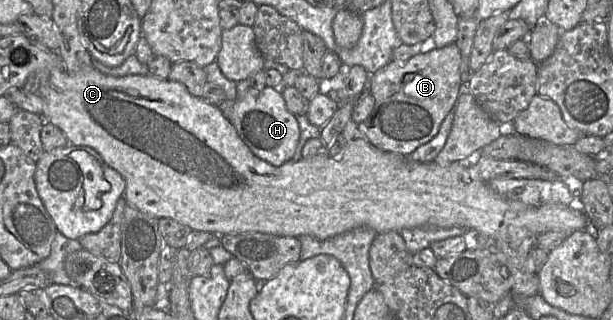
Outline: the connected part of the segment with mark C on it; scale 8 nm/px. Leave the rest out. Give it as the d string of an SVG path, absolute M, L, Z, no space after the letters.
M62 61L62 66L54 67L51 70L48 82L39 86L38 95L43 101L43 112L41 116L45 122L49 122L58 127L65 134L68 143L76 146L88 146L94 149L108 166L122 175L126 182L124 198L128 204L146 215L156 219L170 218L188 226L191 230L205 231L214 235L239 234L245 232L262 232L298 238L301 235L311 235L317 239L325 240L358 227L368 227L378 234L389 231L396 231L400 234L400 231L403 229L412 229L421 226L437 226L441 228L457 227L466 231L474 231L476 234L488 238L493 242L501 228L506 228L508 226L525 228L536 236L544 234L547 231L562 232L566 236L569 236L575 231L589 228L588 218L579 207L569 207L563 204L547 204L534 207L520 201L511 201L502 198L490 188L488 182L476 179L471 175L469 164L471 164L473 158L470 158L467 162L453 162L449 165L440 165L436 162L418 163L409 159L408 156L379 150L365 139L357 128L357 123L353 120L347 123L342 132L342 135L347 141L346 145L335 156L331 156L329 153L317 154L312 157L302 158L298 162L291 160L281 166L274 166L253 154L218 106L207 102L203 98L193 96L187 90L186 86L180 82L175 82L170 79L160 79L153 75L113 77L101 73L96 68L93 68L91 71L68 73Z

